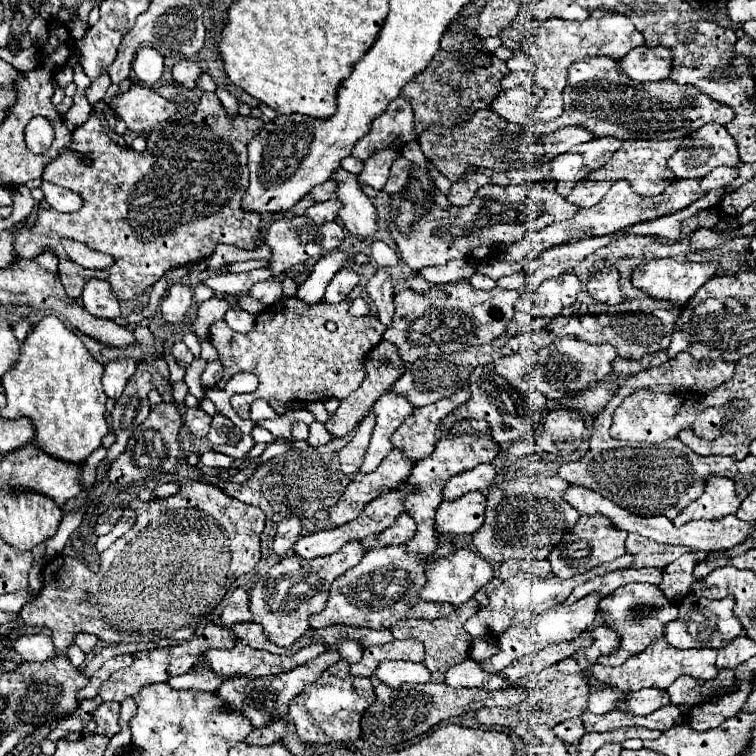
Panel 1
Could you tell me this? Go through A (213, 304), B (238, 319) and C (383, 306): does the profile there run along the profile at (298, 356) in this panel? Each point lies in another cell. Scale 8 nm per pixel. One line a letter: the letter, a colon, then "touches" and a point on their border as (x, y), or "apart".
A: touches (210, 328)
B: touches (237, 330)
C: touches (380, 321)

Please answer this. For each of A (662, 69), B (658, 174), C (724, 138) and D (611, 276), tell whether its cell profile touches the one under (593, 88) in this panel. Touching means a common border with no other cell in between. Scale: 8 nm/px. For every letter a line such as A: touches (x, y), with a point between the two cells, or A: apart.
A: touches (636, 81)
B: touches (653, 138)
C: touches (702, 126)
D: apart

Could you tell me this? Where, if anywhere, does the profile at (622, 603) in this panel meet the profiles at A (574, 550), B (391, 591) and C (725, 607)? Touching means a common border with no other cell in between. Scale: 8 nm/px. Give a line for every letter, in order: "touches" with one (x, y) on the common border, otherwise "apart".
A: apart
B: apart
C: touches (671, 621)

